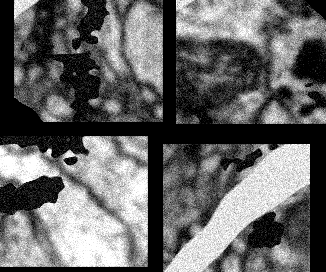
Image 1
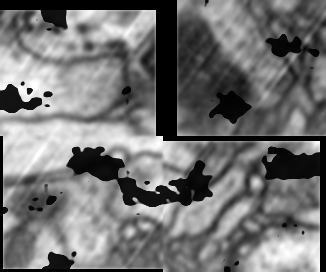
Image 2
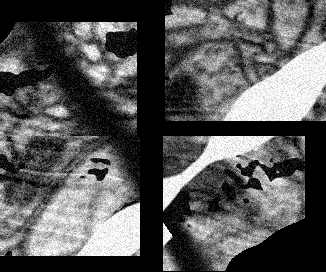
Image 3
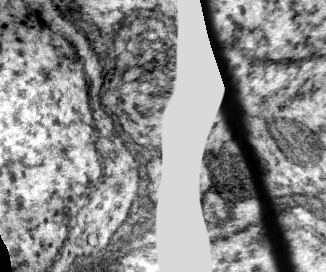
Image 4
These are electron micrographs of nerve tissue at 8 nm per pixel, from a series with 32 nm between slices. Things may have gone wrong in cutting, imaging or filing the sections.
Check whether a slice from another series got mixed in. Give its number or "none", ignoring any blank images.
4

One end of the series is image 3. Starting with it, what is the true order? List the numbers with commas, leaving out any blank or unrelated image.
3, 2, 1

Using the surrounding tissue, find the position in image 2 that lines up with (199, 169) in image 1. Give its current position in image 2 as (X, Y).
(304, 129)

